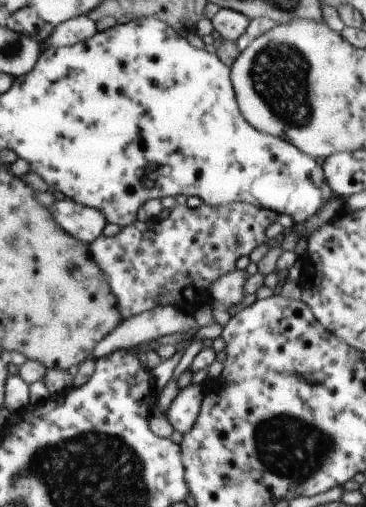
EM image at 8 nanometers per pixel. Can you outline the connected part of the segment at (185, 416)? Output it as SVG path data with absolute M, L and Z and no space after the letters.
M190 384L181 391L167 412L176 431L185 434L193 428L203 400L204 395L200 385Z

